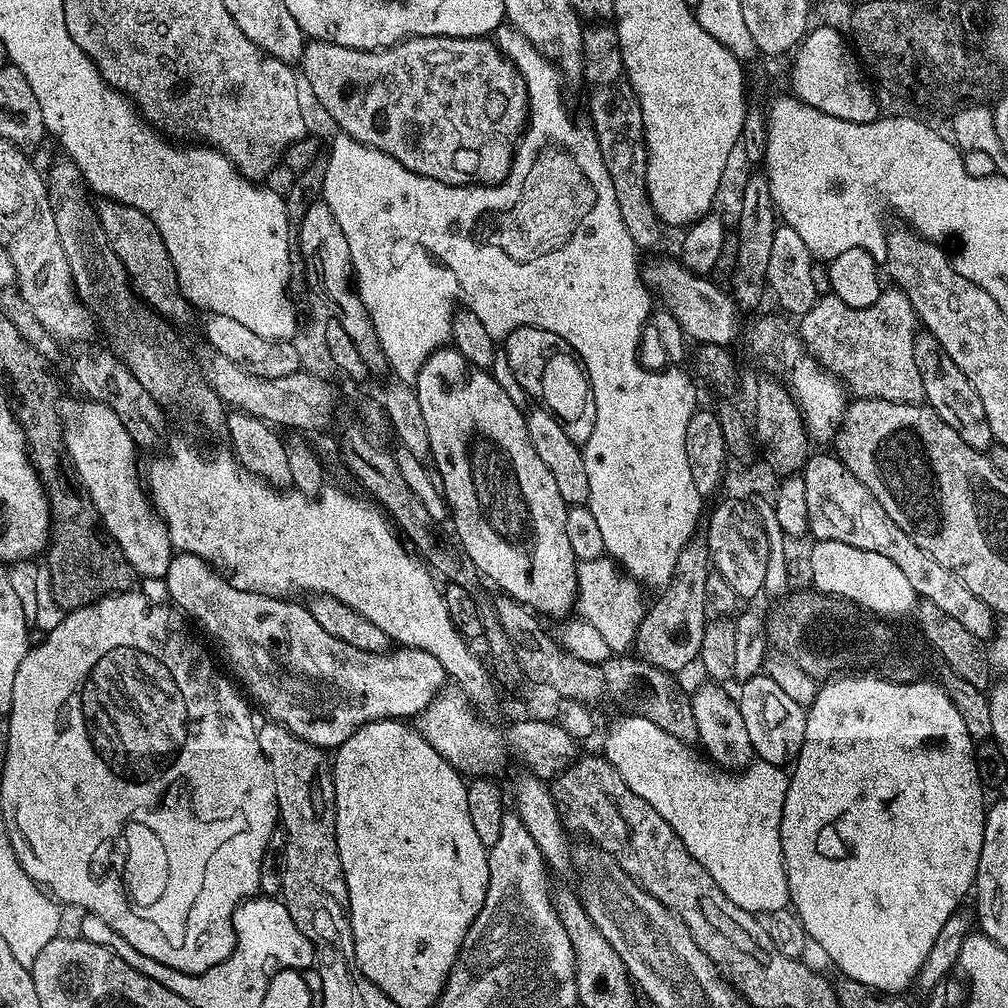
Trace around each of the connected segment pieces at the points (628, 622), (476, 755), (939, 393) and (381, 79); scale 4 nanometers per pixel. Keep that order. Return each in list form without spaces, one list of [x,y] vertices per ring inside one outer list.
[[[601,558],[594,561],[579,561],[576,566],[578,590],[576,607],[579,619],[590,622],[602,639],[606,641],[609,653],[624,654],[636,643],[636,631],[644,621],[646,600],[641,585],[627,572],[621,570],[611,559]]]
[[[452,686],[443,694],[435,696],[430,706],[426,706],[426,710],[415,717],[414,727],[457,772],[472,778],[492,778],[497,775],[495,772],[507,766],[508,748],[504,745],[503,734],[475,711],[479,712],[466,693]]]
[[[927,330],[919,331],[914,342],[914,364],[922,377],[922,386],[927,405],[939,414],[940,418],[966,442],[966,446],[987,450],[992,447],[992,431],[986,420],[982,400],[970,380],[946,354],[944,348]]]
[[[412,36],[399,44],[391,44],[389,48],[377,48],[363,52],[360,48],[347,48],[331,44],[325,40],[312,40],[304,45],[304,56],[300,59],[299,67],[304,68],[302,80],[312,91],[312,96],[328,111],[328,116],[337,124],[343,135],[354,138],[374,150],[382,150],[382,154],[390,154],[406,170],[414,174],[422,174],[426,178],[434,178],[443,184],[501,184],[507,178],[514,163],[514,153],[518,141],[528,123],[528,91],[524,79],[520,76],[515,64],[496,47],[488,38],[450,38],[449,36]]]

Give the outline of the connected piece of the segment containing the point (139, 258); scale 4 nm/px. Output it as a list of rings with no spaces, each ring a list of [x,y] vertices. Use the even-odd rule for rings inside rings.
[[[101,199],[99,203],[95,205],[96,216],[108,239],[108,247],[126,270],[132,291],[161,317],[169,316],[176,324],[190,323],[194,308],[180,293],[174,262],[170,258],[170,250],[166,250],[166,242],[162,242],[162,234],[158,234],[158,226],[154,226],[142,210],[134,210],[134,206],[120,204],[117,200]]]

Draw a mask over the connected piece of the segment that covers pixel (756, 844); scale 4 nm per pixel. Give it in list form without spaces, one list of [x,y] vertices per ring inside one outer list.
[[[628,714],[625,717],[617,722],[616,728],[609,730],[602,749],[604,759],[618,770],[622,782],[670,822],[682,846],[686,846],[691,856],[712,875],[714,882],[718,882],[718,890],[722,890],[734,906],[742,906],[742,910],[753,914],[787,909],[790,897],[782,854],[782,810],[786,806],[789,773],[762,759],[757,759],[742,774],[725,772],[709,763],[703,755],[695,756],[689,745],[666,734],[666,730],[654,726],[644,716]]]

